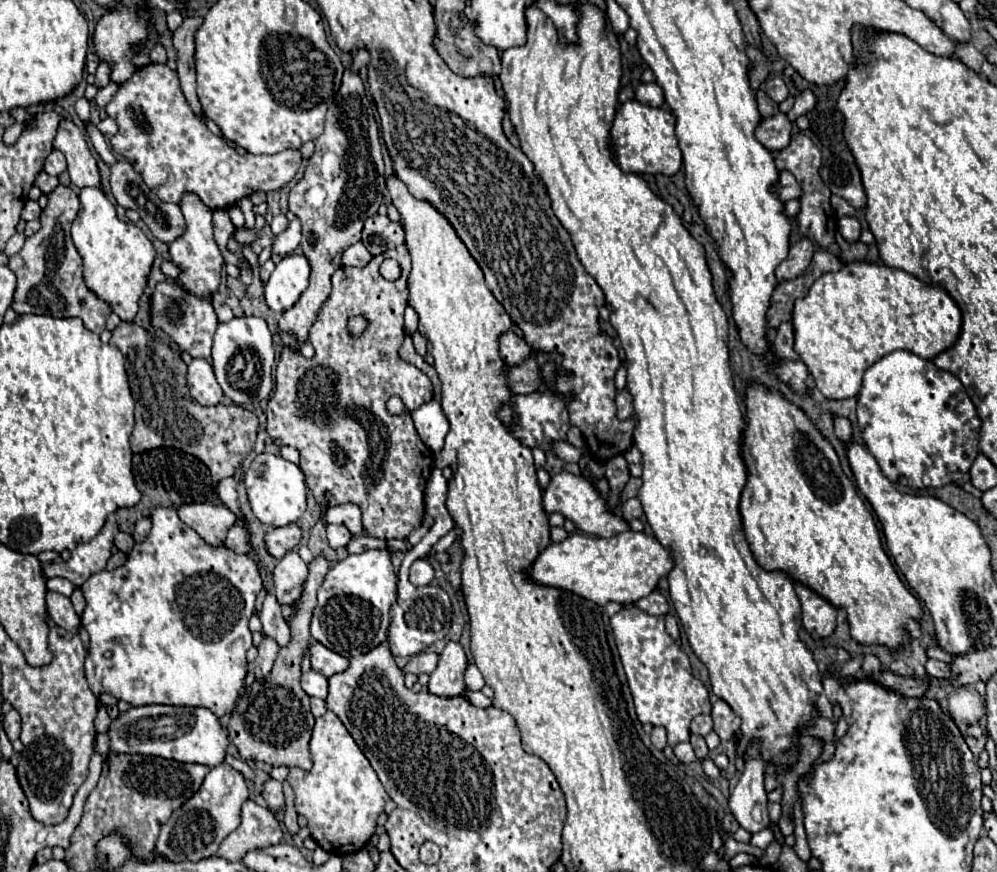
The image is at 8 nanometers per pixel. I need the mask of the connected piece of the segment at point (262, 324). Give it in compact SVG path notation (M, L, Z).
M239 316L229 322L221 322L213 336L211 362L225 396L235 404L267 400L271 392L271 368L275 364L275 350L267 322L259 316Z

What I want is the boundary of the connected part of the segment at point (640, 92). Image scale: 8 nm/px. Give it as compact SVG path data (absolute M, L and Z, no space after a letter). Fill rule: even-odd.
M651 82L651 84L641 84L641 86L635 90L635 98L637 98L639 102L649 104L649 106L655 106L655 108L663 106L663 102L665 102L665 96L663 96L661 86L657 86L655 82Z

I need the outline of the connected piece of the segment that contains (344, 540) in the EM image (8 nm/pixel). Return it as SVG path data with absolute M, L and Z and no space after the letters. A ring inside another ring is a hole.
M327 524L327 542L331 548L341 548L347 546L351 540L351 534L345 526L335 526L335 524Z

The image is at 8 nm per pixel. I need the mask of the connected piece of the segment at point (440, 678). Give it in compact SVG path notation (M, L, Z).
M449 642L441 652L437 668L429 676L429 692L435 696L463 696L463 672L467 666L467 656L459 642Z

